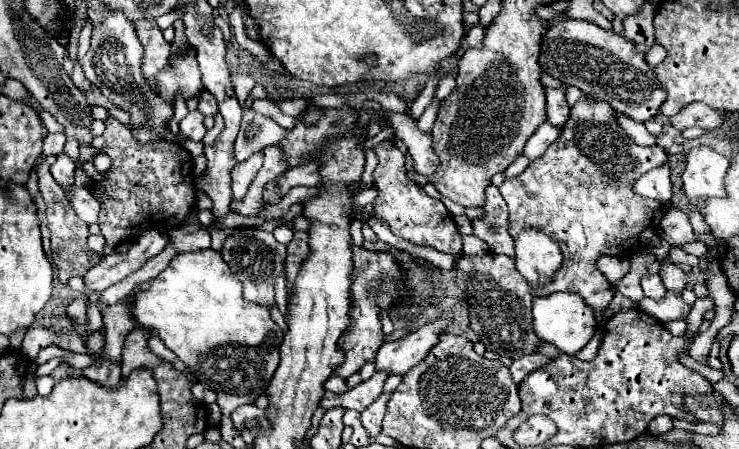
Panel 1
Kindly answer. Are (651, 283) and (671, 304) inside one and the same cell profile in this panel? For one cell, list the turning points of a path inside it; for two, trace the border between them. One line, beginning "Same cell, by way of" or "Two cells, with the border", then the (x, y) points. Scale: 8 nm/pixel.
Two cells, with the border (644, 297), (653, 300), (660, 300), (661, 298), (663, 298), (663, 296), (666, 296), (666, 293), (668, 291)

